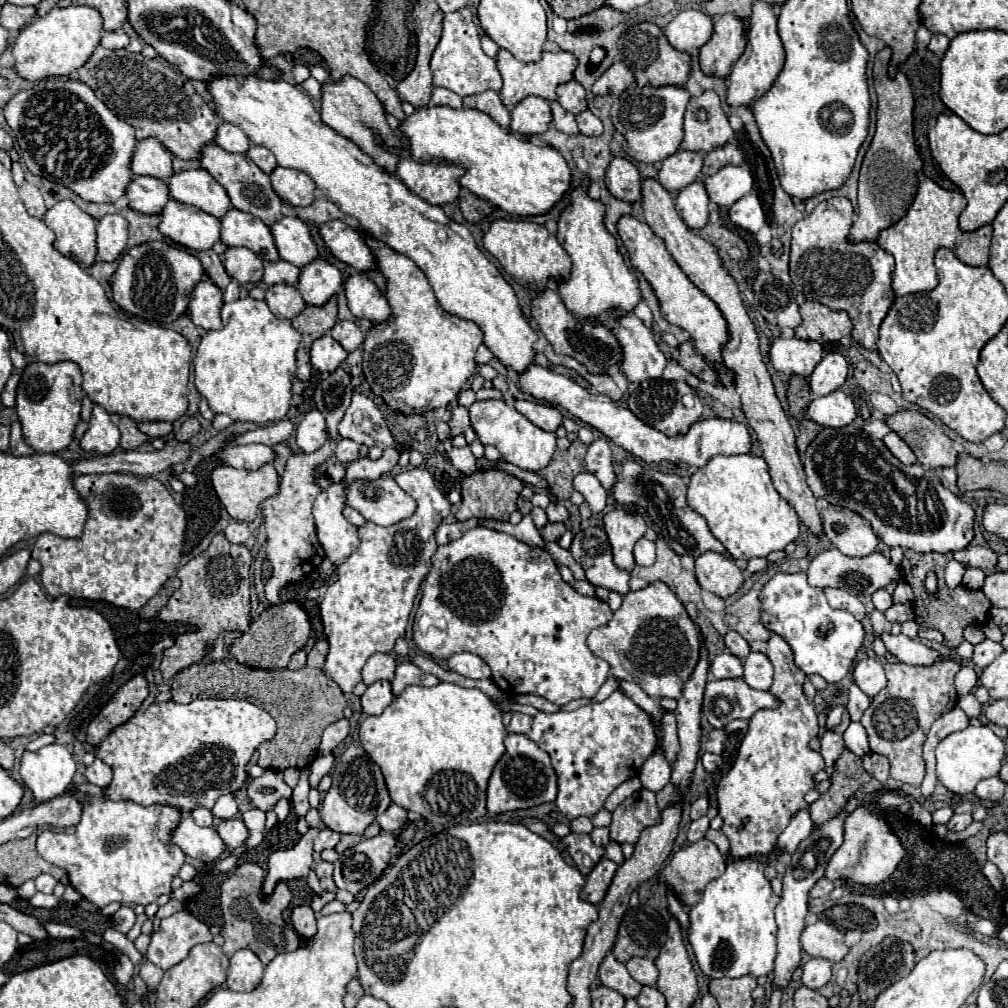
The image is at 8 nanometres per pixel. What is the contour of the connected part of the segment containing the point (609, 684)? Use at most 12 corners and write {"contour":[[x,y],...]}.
{"contour":[[609,677],[591,703],[607,699],[619,685],[615,677]]}

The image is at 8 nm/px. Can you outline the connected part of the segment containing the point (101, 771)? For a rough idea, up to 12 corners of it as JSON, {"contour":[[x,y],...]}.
{"contour":[[95,759],[85,779],[91,785],[107,787],[113,771],[101,759]]}

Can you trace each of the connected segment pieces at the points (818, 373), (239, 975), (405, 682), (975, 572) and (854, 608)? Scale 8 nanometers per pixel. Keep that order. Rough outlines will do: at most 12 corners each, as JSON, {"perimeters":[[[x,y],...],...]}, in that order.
{"perimeters":[[[829,351],[809,377],[813,395],[837,391],[847,377],[847,361]],[[253,951],[231,957],[227,987],[253,991],[265,965]],[[409,661],[397,665],[393,695],[409,685],[433,687],[439,679]],[[967,569],[963,575],[963,587],[981,589],[985,571]],[[825,589],[833,609],[849,611],[859,621],[865,605],[845,589]]]}

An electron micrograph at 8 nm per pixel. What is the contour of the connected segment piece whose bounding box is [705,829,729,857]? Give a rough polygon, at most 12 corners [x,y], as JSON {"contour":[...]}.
{"contour":[[709,829],[705,837],[713,841],[719,851],[729,855],[729,839],[715,829]]}

